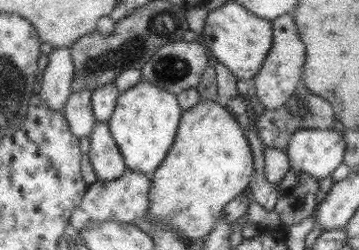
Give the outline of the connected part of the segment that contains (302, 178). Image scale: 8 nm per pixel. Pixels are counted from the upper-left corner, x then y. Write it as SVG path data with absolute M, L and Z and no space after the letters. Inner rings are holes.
M291 169L278 186L278 201L274 210L280 214L280 223L288 227L299 224L313 215L314 206L318 205L316 193L320 191L319 179L304 171Z

